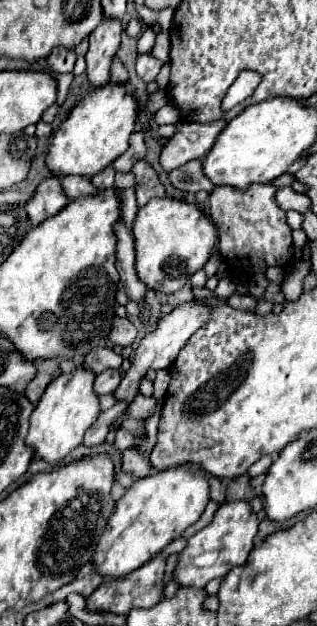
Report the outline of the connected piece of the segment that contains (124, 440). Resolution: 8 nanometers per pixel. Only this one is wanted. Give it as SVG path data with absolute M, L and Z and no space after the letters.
M120 428L120 430L118 430L118 434L116 434L116 440L114 440L114 446L116 446L120 452L124 452L126 448L130 448L130 446L132 446L132 442L134 442L132 432L128 432L128 430Z

